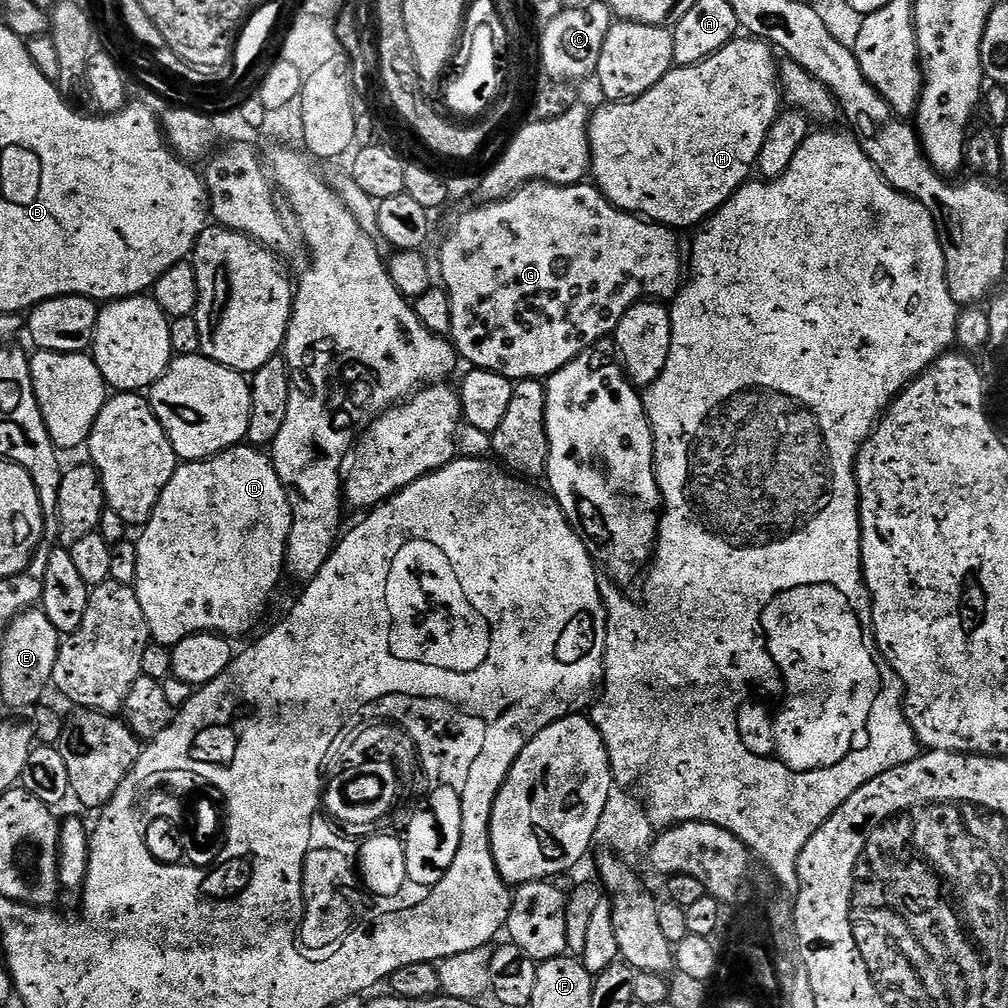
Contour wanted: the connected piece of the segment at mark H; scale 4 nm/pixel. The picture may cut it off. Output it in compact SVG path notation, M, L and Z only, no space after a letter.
M737 38L731 40L721 52L715 52L713 56L706 58L700 64L691 64L685 68L673 67L672 71L667 72L646 94L623 102L601 103L601 108L597 112L593 111L588 121L588 141L592 147L590 176L596 187L614 207L665 225L672 230L692 227L695 229L697 226L703 225L704 221L709 216L713 216L742 185L748 183L757 167L759 152L763 148L767 132L782 112L782 89L778 75L778 59L776 60L775 55L777 56L777 53L772 45L763 40Z

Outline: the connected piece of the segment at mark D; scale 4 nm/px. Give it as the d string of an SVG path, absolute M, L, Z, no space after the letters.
M237 446L219 452L208 460L184 462L177 467L170 482L166 482L166 490L162 490L152 516L147 524L143 525L144 540L135 541L138 550L138 574L134 587L138 602L142 602L142 614L146 614L149 637L155 643L171 646L182 642L182 638L199 632L215 632L229 638L237 638L236 636L250 631L259 622L260 615L263 614L264 607L267 606L268 599L271 598L272 591L280 580L280 575L285 575L288 535L292 529L292 507L288 501L288 492L284 488L284 483L278 478L276 467L265 453L263 456L260 452L263 451L256 446Z

